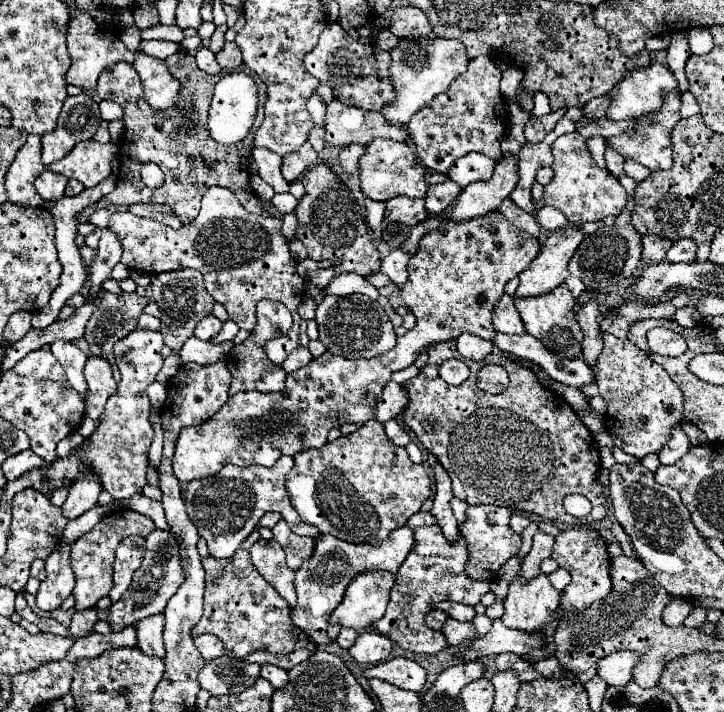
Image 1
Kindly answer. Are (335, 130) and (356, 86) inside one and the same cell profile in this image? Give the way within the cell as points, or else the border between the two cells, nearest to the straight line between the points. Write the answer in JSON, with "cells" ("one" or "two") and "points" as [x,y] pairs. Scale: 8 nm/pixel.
{"cells":"two","points":[[339,98],[339,100],[346,105],[359,107],[360,109],[365,109],[366,111],[382,112]]}

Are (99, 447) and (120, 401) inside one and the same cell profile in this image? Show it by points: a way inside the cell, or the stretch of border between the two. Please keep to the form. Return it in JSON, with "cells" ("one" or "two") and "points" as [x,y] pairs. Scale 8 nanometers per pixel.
{"cells":"one","points":[[100,438],[108,424],[125,415]]}

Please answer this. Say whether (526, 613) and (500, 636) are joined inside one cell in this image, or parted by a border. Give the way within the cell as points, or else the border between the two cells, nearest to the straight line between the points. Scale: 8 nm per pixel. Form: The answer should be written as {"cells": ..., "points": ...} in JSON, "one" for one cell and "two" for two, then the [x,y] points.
{"cells":"two","points":[[501,619],[508,629],[543,635],[545,643],[539,649],[534,649],[534,652],[528,653],[526,656],[521,656]]}

